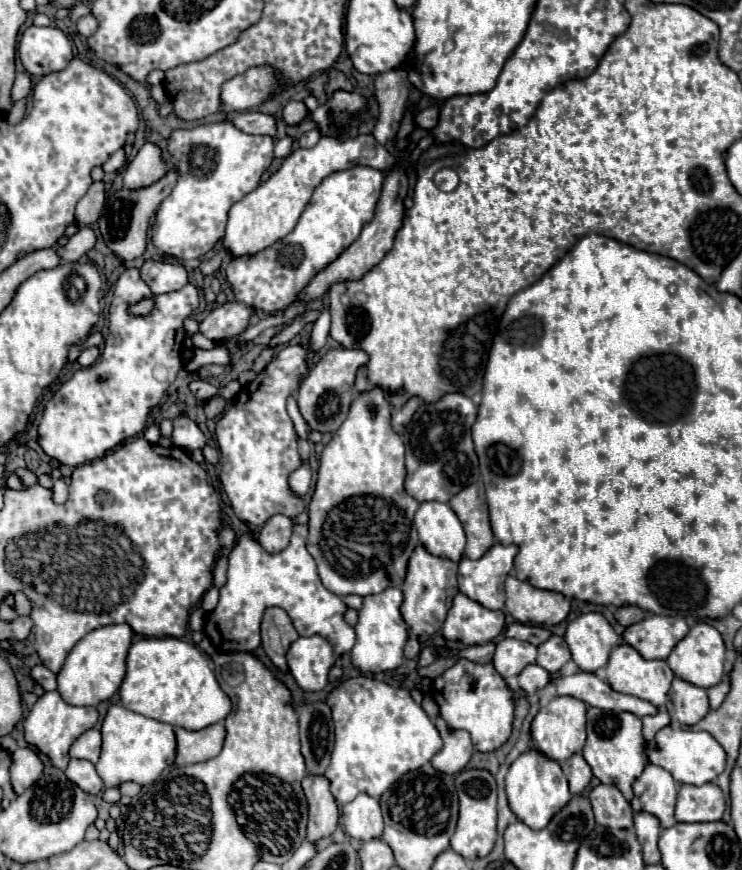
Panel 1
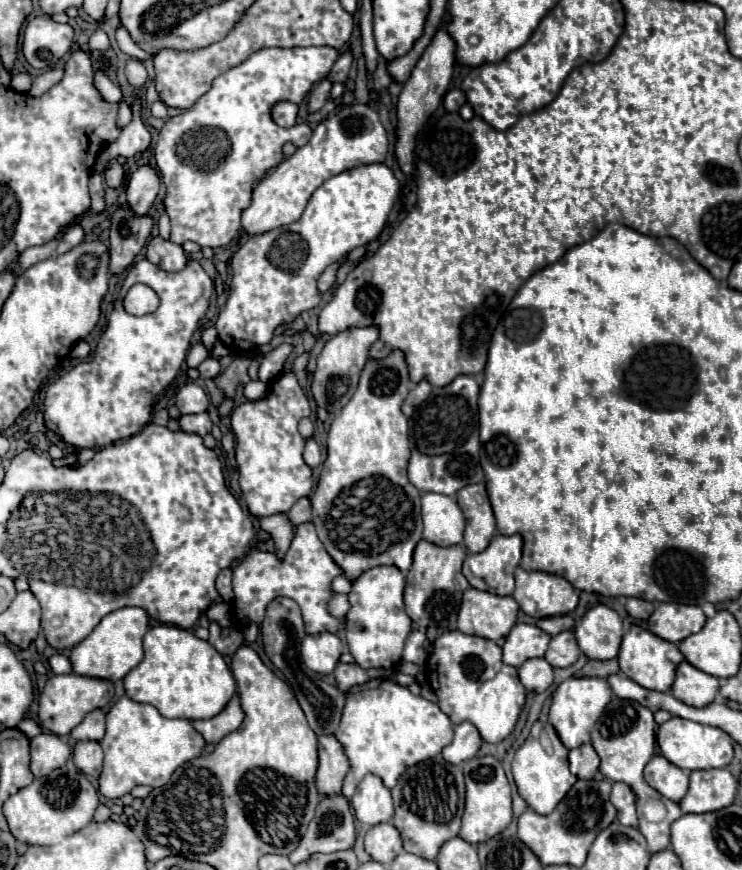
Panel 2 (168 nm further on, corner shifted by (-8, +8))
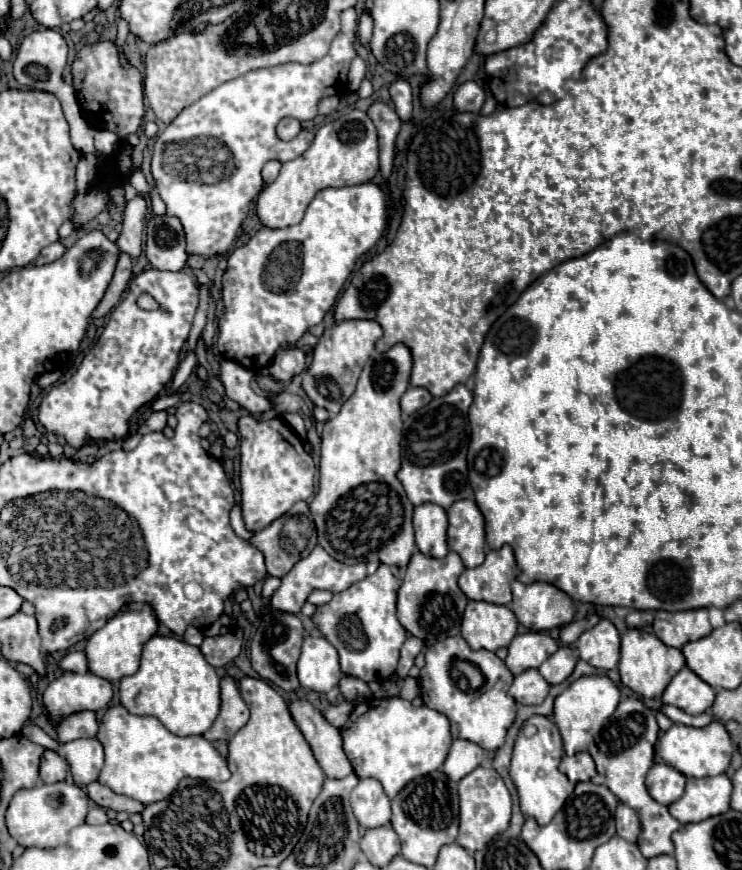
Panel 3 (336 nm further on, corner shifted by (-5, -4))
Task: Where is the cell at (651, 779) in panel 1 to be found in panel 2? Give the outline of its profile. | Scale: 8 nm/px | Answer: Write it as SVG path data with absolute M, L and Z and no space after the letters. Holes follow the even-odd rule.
M656 754L644 768L646 782L658 790L662 796L666 796L672 802L680 802L684 794L688 792L688 772L680 770L678 766L672 766L664 756Z

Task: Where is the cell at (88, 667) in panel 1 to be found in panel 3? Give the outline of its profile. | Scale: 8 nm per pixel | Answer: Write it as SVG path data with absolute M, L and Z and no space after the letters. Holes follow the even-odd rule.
M145 604L137 610L119 612L101 630L97 630L89 638L89 642L85 646L85 652L87 652L87 658L89 658L89 670L93 674L109 680L109 682L117 682L123 676L135 674L137 668L139 668L143 644L157 632L157 626L159 626L159 622L157 622L155 610L149 604Z

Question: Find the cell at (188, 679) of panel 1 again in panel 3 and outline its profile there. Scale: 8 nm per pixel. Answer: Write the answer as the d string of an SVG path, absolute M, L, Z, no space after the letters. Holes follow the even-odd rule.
M153 636L141 656L139 670L119 680L121 704L137 716L155 716L177 736L205 734L219 712L219 676L197 646L171 636Z

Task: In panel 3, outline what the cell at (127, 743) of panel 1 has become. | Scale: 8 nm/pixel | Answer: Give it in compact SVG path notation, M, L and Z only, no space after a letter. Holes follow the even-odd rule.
M109 706L99 724L97 740L105 748L105 764L99 774L99 782L109 786L115 794L135 798L143 804L153 804L167 798L183 778L219 780L231 778L227 760L217 748L203 736L181 738L171 734L153 716L129 714L123 706Z

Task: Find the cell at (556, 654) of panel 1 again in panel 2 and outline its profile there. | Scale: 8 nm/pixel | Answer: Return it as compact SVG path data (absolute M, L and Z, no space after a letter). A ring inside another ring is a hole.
M566 630L566 632L560 632L560 634L552 636L544 658L554 668L566 668L566 666L572 666L578 660L578 656L580 656L580 648L576 644L574 632Z

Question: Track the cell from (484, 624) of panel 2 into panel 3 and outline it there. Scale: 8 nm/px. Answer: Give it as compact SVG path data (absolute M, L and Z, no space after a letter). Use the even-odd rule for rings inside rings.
M469 600L461 622L461 636L473 650L485 648L495 652L501 646L509 646L517 628L519 622L507 606Z

